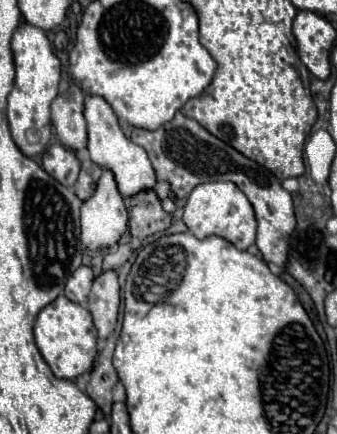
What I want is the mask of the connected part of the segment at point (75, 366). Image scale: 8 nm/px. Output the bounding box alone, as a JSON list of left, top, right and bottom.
[35,295,97,381]

